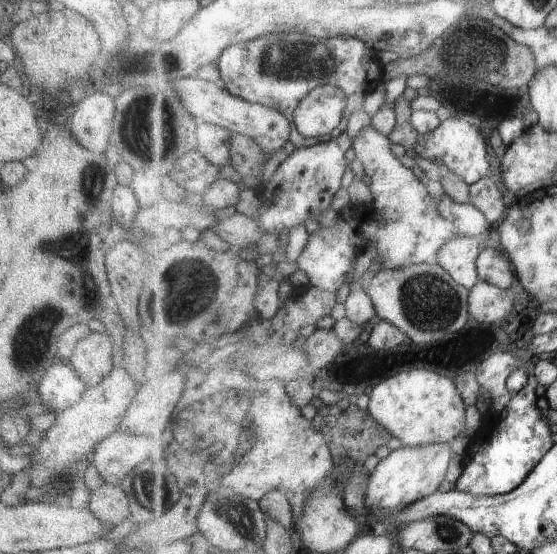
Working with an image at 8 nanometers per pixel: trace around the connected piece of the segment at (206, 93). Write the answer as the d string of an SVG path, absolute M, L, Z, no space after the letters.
M193 75L193 79L175 81L175 87L183 87L183 91L179 91L179 97L186 112L199 116L205 123L217 124L229 128L233 133L250 137L268 153L283 148L289 141L291 123L282 111L233 95L221 82L213 83Z

